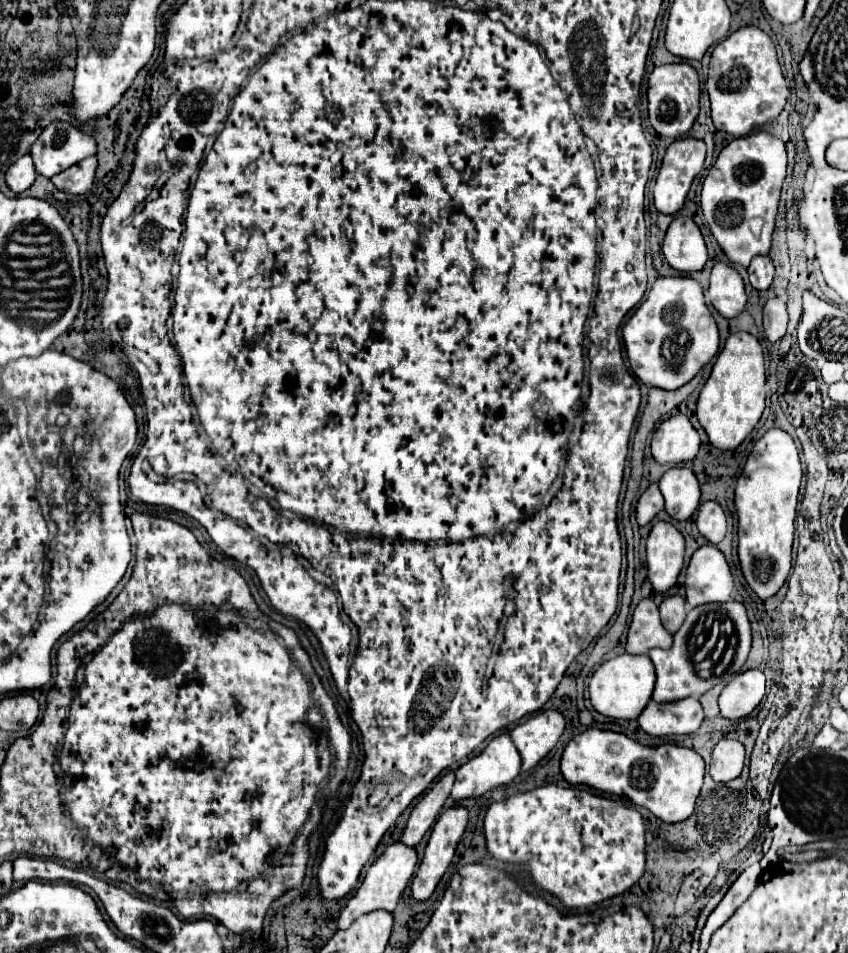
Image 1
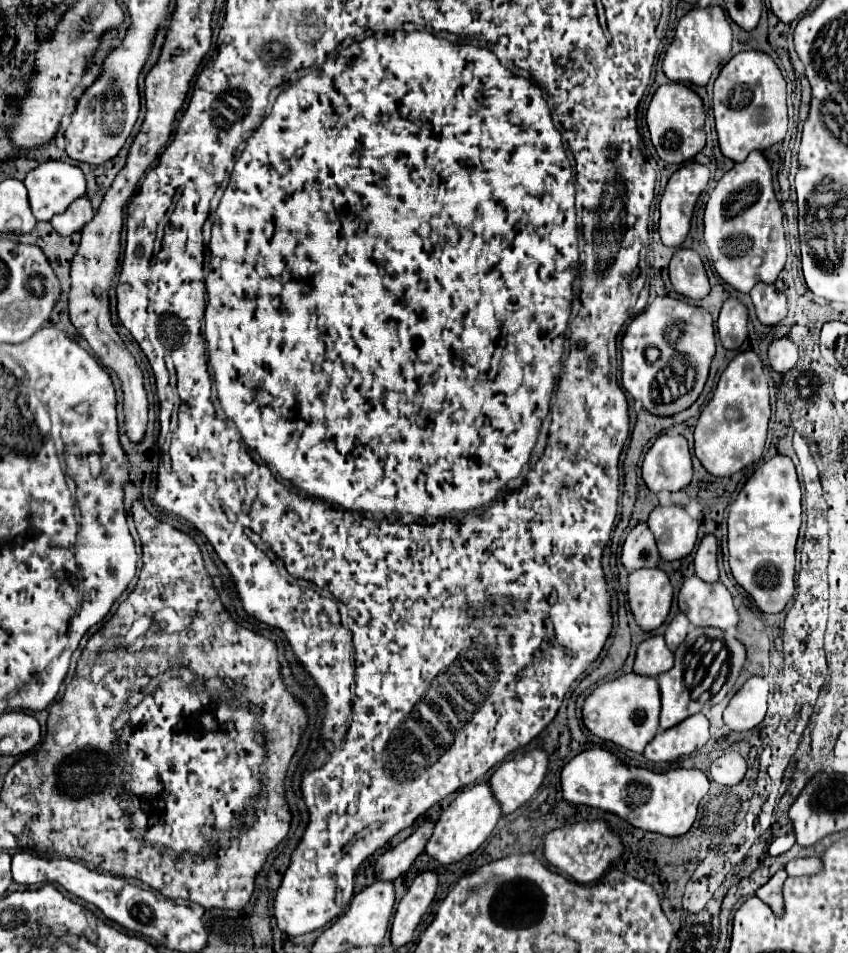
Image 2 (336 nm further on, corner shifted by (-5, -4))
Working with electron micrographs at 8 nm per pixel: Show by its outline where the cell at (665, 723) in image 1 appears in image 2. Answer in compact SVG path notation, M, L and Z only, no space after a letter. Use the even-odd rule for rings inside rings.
M703 713L687 717L681 725L675 725L659 735L645 747L645 757L653 763L673 761L681 755L691 755L709 741L709 721Z

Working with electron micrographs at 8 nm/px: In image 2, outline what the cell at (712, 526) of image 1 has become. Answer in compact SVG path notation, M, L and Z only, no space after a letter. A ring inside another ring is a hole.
M705 535L705 539L699 543L699 549L695 555L695 575L707 583L719 581L717 539L713 535Z

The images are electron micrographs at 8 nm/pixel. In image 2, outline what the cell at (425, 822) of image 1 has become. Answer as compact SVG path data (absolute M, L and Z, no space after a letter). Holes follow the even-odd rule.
M425 821L405 841L387 849L383 855L379 855L375 863L375 879L395 881L399 875L407 873L413 861L417 859L417 855L423 853L423 845L427 845L427 839L431 837L431 833L433 833L433 823Z

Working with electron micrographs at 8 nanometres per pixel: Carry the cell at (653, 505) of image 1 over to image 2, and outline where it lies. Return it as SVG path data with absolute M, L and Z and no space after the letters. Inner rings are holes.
M639 523L633 531L629 531L621 549L621 563L627 571L657 567L659 553L657 553L655 537L649 531L647 523Z

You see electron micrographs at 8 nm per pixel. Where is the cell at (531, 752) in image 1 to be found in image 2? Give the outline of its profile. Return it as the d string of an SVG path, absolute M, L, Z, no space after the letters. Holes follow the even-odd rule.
M536 749L526 751L535 759L533 771L525 772L525 768L520 762L520 757L524 754L517 754L511 759L504 760L499 769L495 769L493 777L489 779L491 791L495 799L499 801L501 815L509 815L515 809L519 809L523 803L527 803L533 793L539 789L545 771L547 771L547 753Z

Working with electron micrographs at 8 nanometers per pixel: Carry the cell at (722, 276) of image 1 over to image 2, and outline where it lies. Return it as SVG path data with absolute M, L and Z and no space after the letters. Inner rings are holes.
M727 299L717 321L719 341L725 349L739 349L747 339L747 309L737 299Z

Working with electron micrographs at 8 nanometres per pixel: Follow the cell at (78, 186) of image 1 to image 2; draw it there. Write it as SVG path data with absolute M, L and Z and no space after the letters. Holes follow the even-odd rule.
M81 197L77 201L73 201L63 215L55 215L51 225L53 225L55 233L59 233L61 237L71 237L73 233L79 233L93 219L93 215L95 213L93 213L89 199Z

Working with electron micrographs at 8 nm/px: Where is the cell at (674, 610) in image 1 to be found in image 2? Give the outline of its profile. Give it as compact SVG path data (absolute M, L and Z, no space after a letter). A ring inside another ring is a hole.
M677 613L675 619L669 623L669 627L665 631L665 643L667 643L667 647L671 651L675 651L685 641L687 633L689 633L689 621L687 621L687 617L683 613Z

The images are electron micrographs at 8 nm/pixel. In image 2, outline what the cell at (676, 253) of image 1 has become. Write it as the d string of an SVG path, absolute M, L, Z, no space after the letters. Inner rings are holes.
M677 249L671 265L669 265L669 277L671 285L679 295L685 295L689 299L703 299L709 295L709 279L705 273L705 267L701 263L701 257L693 249Z

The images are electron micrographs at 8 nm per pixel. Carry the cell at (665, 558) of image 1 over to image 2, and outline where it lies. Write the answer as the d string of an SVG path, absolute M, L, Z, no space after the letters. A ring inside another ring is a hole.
M639 569L629 573L627 601L635 623L643 631L655 631L667 619L673 601L673 587L661 569Z

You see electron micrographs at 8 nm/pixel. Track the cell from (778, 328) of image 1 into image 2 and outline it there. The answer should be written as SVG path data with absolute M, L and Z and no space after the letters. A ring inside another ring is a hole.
M787 337L775 339L769 345L769 365L777 373L791 371L797 365L797 345Z

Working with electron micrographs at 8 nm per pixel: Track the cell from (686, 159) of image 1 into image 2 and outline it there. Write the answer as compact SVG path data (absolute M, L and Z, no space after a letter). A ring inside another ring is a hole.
M687 161L685 165L681 165L681 169L677 169L665 191L663 191L663 197L661 197L661 221L659 221L659 233L661 233L661 241L663 245L667 247L679 247L687 233L689 233L689 227L691 227L691 217L693 217L693 209L695 209L695 203L701 195L701 191L707 187L707 181L709 181L709 169L705 165L699 165L695 161Z

